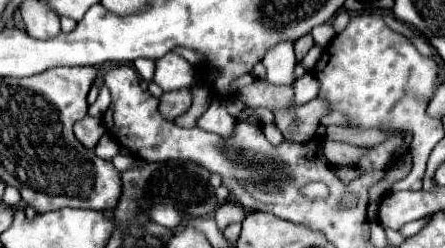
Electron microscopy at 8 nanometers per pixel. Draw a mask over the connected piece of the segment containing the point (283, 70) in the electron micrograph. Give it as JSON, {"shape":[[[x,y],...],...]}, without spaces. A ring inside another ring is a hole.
{"shape":[[[284,41],[276,47],[272,47],[266,57],[262,59],[266,71],[268,71],[268,81],[274,85],[292,85],[296,81],[294,77],[294,67],[296,67],[296,57],[294,57],[294,47],[292,43]]]}

